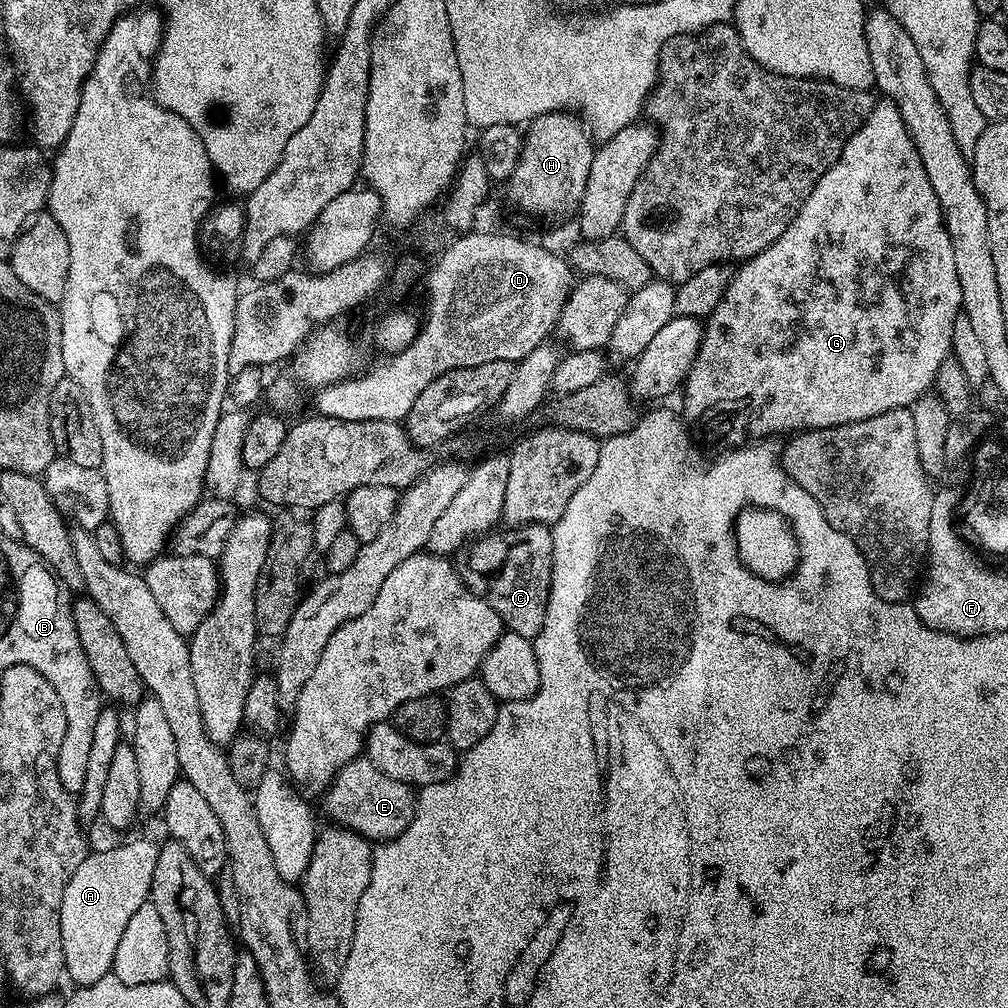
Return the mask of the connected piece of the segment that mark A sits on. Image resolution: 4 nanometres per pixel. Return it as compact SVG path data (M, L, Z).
M128 840L125 844L120 844L117 848L104 848L101 852L96 850L89 851L84 857L82 866L78 866L78 870L74 870L74 874L70 878L70 882L66 882L66 890L62 894L62 906L60 907L60 929L62 930L62 958L64 959L64 970L67 979L73 980L73 985L83 986L85 984L93 984L98 982L98 978L109 975L114 962L114 954L118 954L118 942L122 939L122 933L125 932L130 918L134 914L134 910L138 910L138 906L149 903L150 893L152 891L152 879L154 878L154 866L158 862L158 854L160 853L157 841L152 840Z

